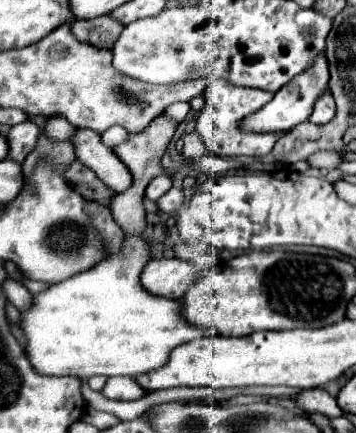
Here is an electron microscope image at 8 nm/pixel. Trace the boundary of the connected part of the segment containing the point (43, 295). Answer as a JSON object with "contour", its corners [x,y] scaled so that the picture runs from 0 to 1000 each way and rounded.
{"contour":[[[354,543],[331,584],[281,603],[270,617],[208,635],[174,654],[157,654],[90,686],[90,704],[56,723],[56,760],[73,783],[73,824],[112,866],[225,871],[258,866],[393,866],[455,848],[472,815],[511,792],[601,774],[584,760],[539,755],[506,732],[506,704],[483,691],[433,686],[393,658],[393,626],[421,603],[421,566],[388,543]]]}

